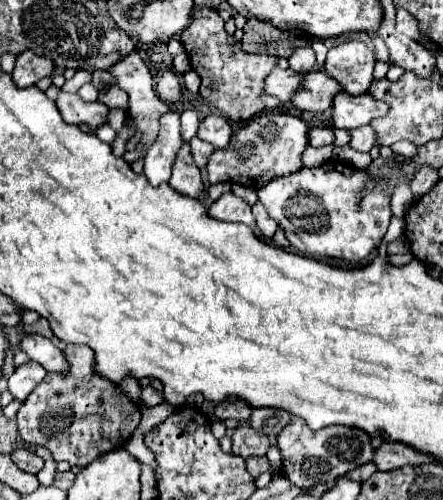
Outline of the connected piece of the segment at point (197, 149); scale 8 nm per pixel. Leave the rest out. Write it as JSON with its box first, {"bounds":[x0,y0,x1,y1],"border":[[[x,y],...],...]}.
{"bounds":[191,138,215,168],"border":[[[193,138],[191,142],[191,152],[193,152],[193,160],[195,160],[195,164],[199,166],[199,168],[203,168],[207,162],[209,162],[209,158],[211,158],[211,154],[215,152],[215,148],[209,144],[209,142],[203,142],[201,138]]]}

